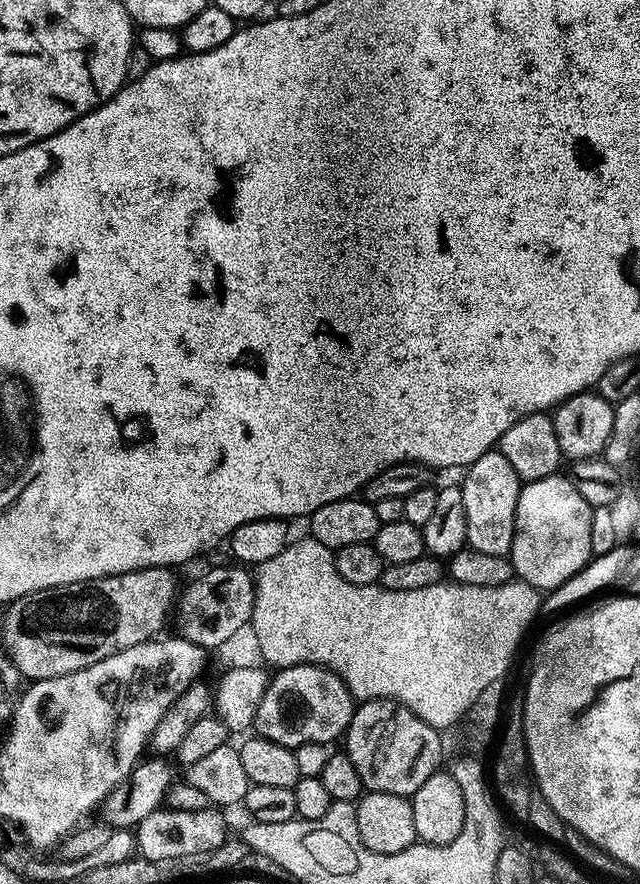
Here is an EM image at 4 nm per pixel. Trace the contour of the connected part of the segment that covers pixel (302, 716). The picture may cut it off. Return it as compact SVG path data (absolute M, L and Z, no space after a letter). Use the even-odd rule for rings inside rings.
M297 664L283 669L282 691L288 696L296 696L298 706L286 712L286 706L279 706L278 720L284 723L283 743L295 750L304 744L332 744L343 737L352 721L354 697L340 677L319 666Z

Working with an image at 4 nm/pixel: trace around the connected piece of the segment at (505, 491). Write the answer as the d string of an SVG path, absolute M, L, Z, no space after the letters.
M499 450L482 454L482 458L468 465L463 476L462 502L466 502L467 547L482 554L508 556L516 533L516 507L522 487L520 476Z

